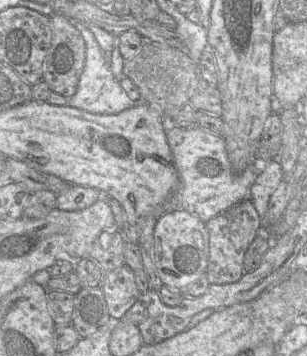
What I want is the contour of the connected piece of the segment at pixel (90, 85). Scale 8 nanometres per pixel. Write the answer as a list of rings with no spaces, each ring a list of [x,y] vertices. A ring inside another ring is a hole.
[[[78,21],[71,22],[80,31],[85,40],[86,60],[77,90],[72,97],[68,98],[67,105],[93,114],[102,115],[118,114],[135,105],[135,102],[129,99],[119,82],[107,68],[105,58],[101,51],[101,48],[103,50],[113,49],[115,36],[93,24],[82,24]]]

